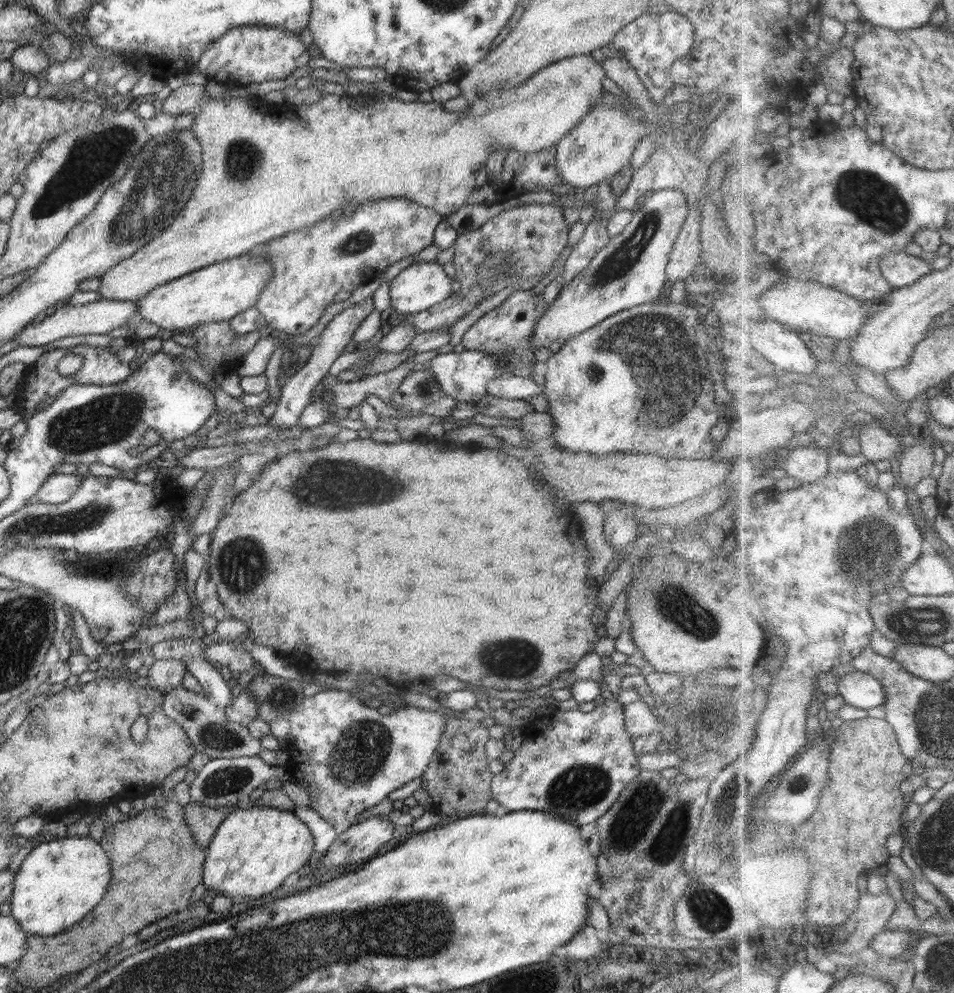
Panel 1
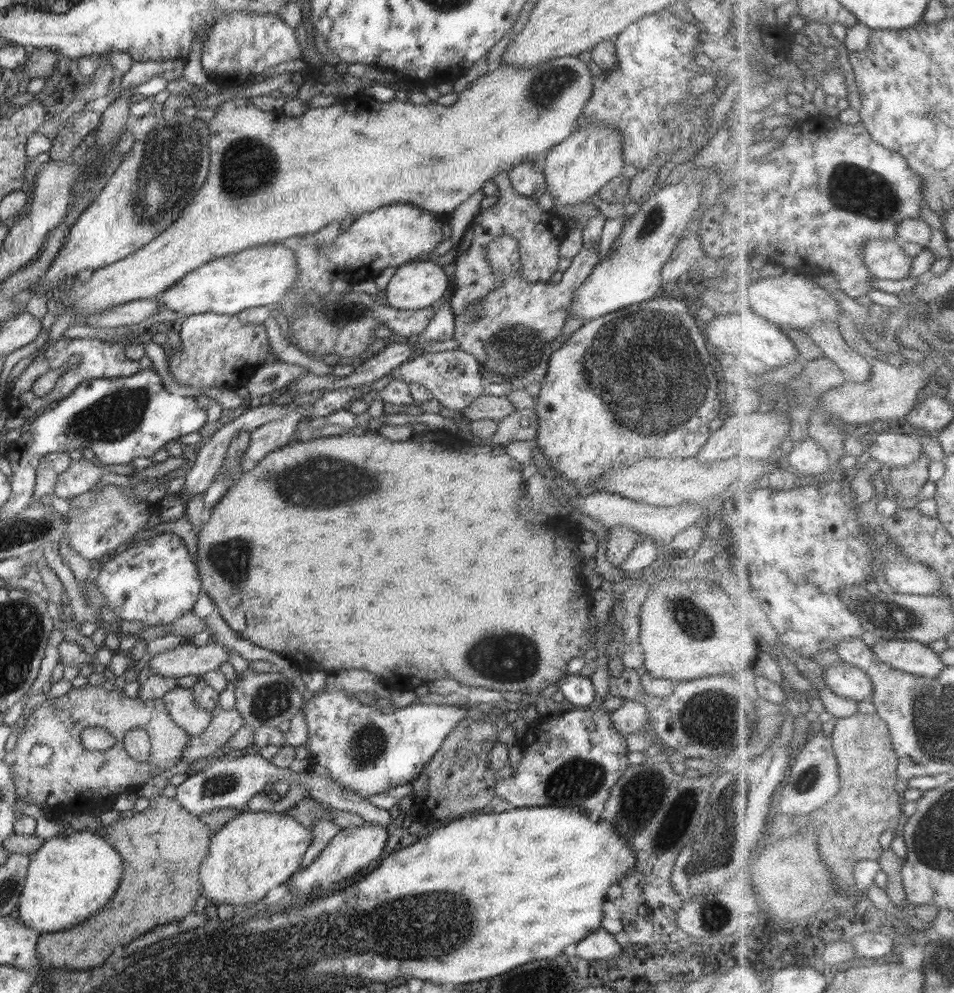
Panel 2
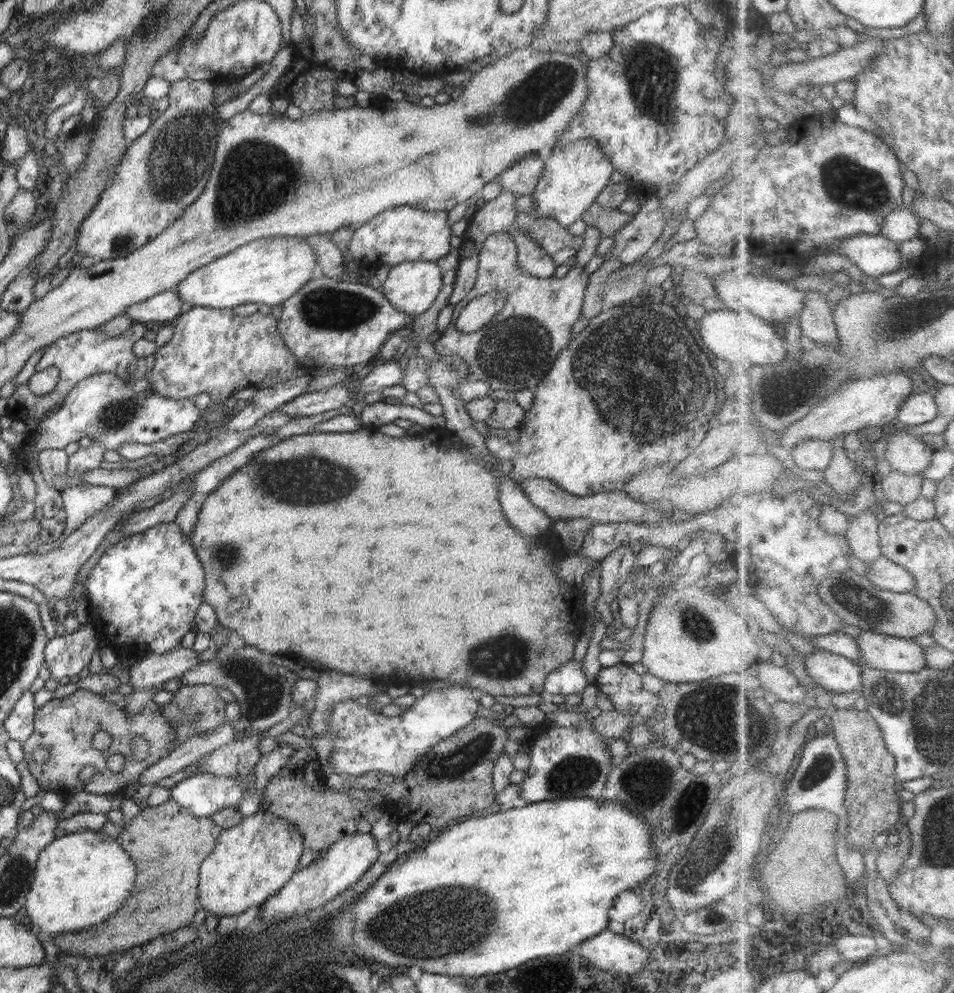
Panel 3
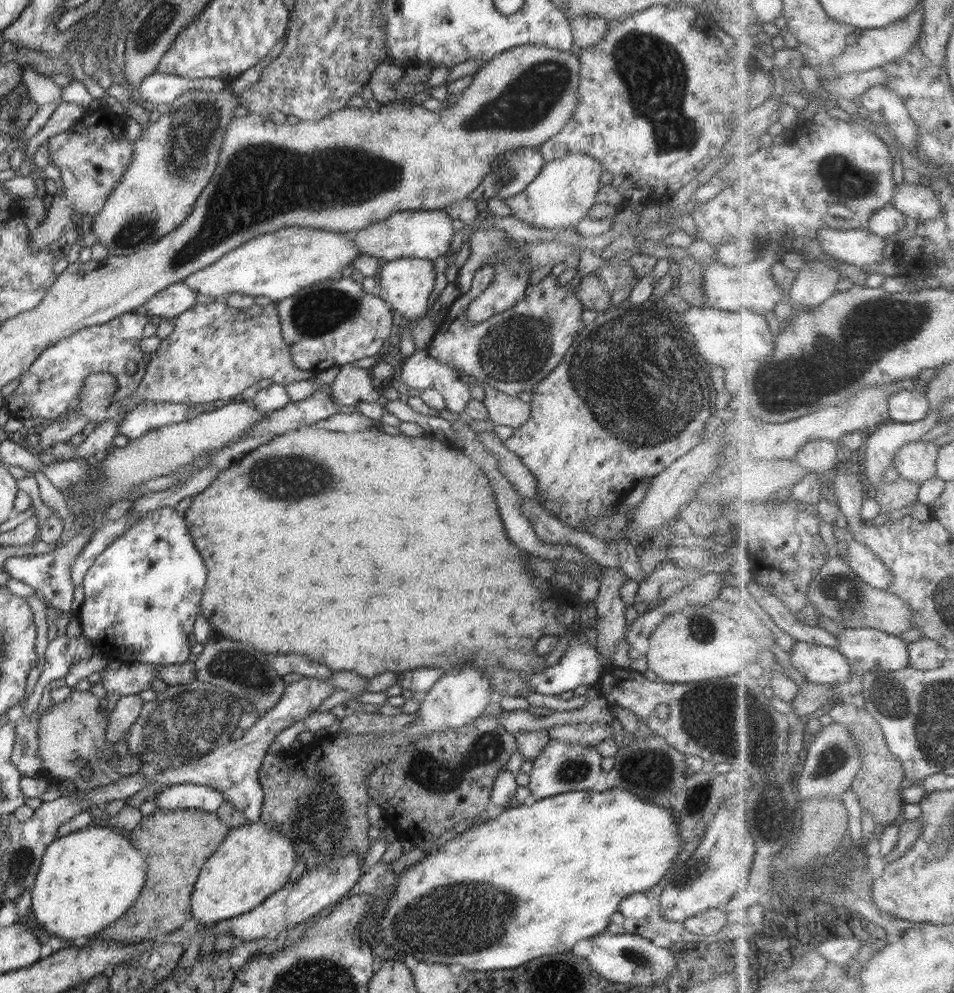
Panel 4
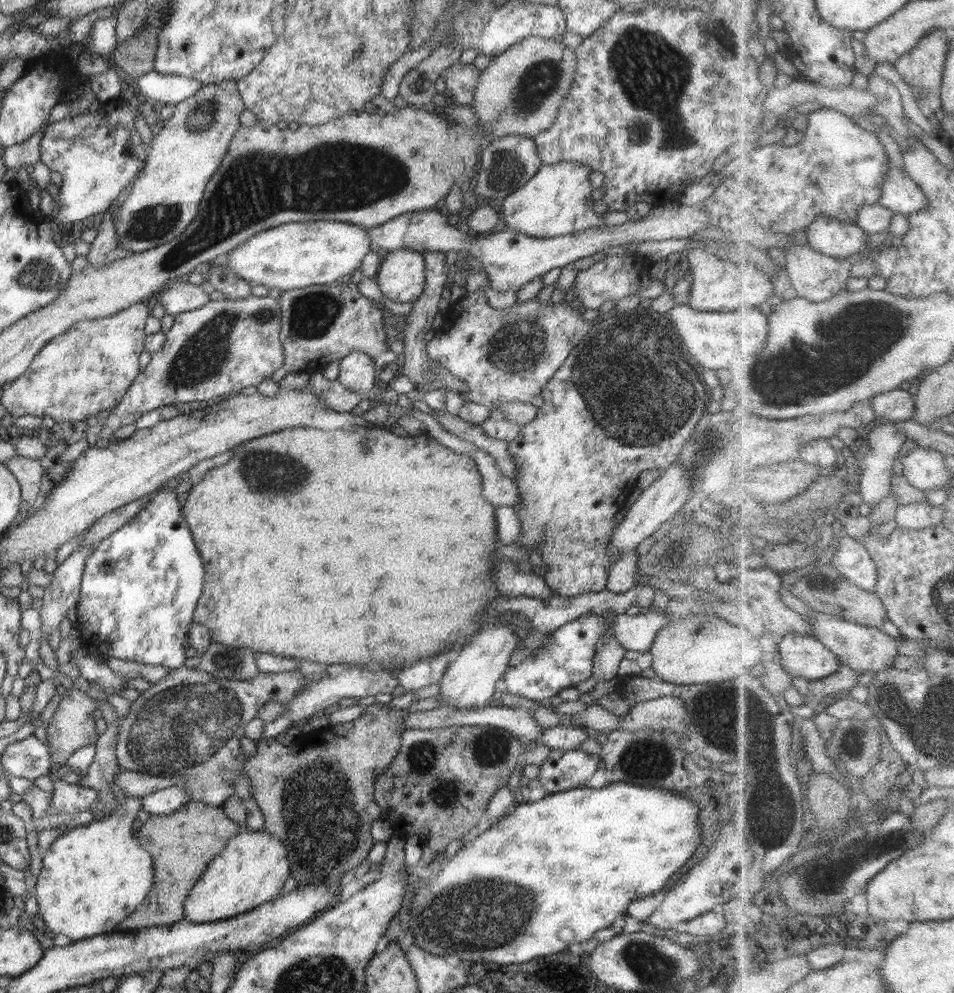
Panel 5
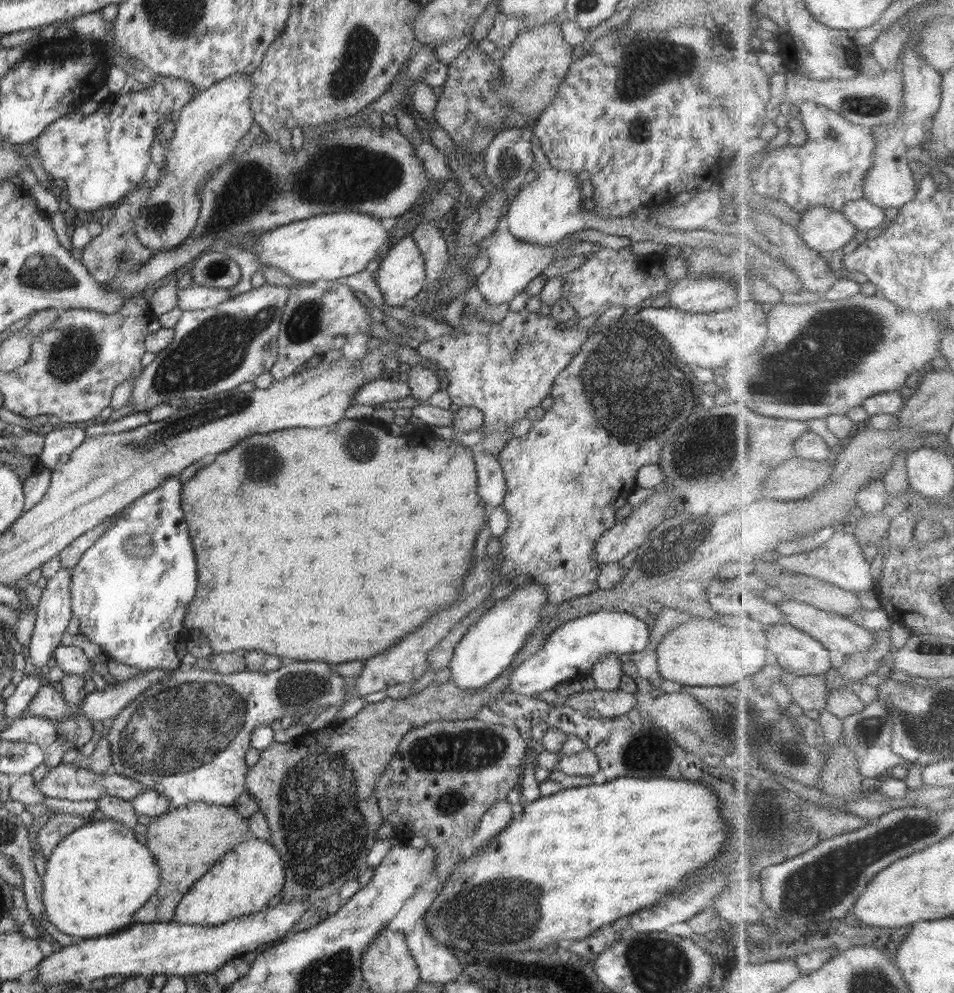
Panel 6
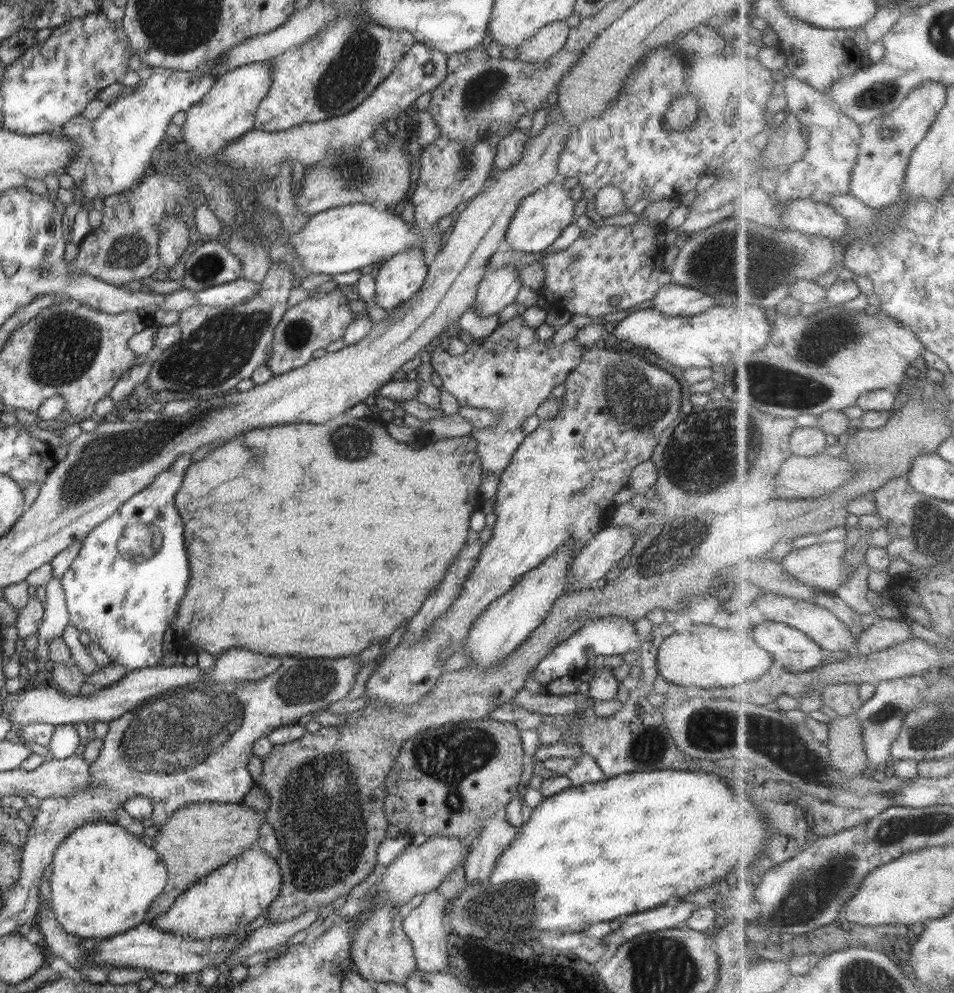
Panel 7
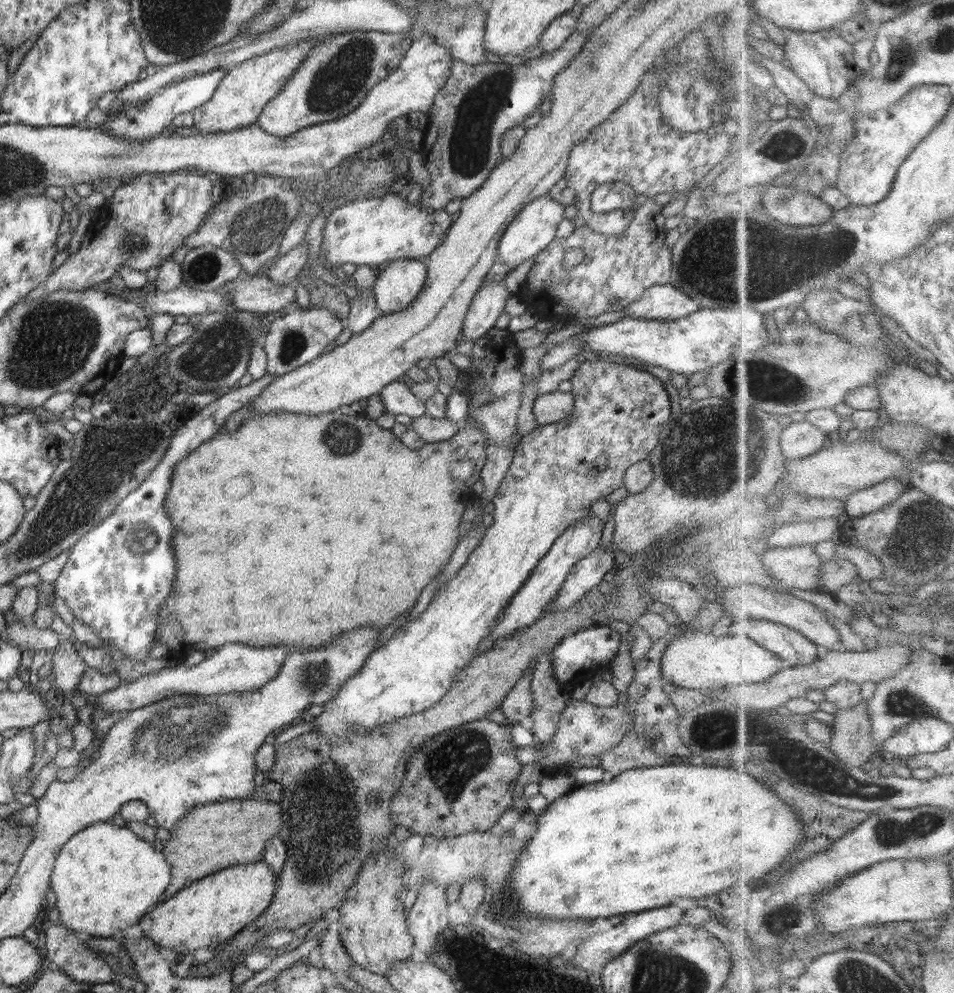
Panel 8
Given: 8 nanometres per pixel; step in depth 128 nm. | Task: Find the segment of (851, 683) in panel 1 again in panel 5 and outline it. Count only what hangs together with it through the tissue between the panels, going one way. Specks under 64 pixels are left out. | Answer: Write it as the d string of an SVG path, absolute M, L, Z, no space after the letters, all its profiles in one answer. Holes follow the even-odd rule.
M789 632L781 637L781 661L796 677L818 681L838 674L843 660L816 635Z

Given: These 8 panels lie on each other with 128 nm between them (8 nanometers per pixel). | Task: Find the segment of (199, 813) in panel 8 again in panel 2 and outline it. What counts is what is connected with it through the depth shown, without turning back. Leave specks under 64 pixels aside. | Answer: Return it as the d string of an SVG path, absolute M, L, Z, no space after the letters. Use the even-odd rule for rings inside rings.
M160 795L150 800L146 809L138 811L131 818L121 818L104 827L106 827L104 838L118 851L124 862L122 884L116 890L114 898L108 902L108 906L98 912L98 916L94 914L68 931L42 933L38 937L37 953L43 967L48 970L90 968L104 964L116 946L124 947L156 929L156 926L182 920L194 911L196 899L203 892L202 883L198 882L198 868L208 856L213 832L205 822L182 808L175 798Z

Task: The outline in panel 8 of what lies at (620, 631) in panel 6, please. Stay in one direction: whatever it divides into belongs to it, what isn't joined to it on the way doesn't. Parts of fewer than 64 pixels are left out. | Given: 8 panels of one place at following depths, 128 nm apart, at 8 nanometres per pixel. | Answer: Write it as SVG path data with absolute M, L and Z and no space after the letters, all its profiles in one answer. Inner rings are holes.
M607 624L592 625L561 638L558 646L550 654L550 664L552 664L554 676L560 686L568 684L568 682L574 684L576 680L580 679L585 680L602 662L612 661L618 655L622 640L621 634L610 629Z

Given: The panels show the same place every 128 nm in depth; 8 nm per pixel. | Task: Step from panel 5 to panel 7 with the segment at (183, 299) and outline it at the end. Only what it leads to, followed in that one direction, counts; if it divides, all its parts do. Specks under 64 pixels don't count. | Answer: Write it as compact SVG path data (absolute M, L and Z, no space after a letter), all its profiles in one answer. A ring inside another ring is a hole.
M240 277L238 280L211 286L198 292L194 292L197 303L206 306L232 307L242 304L245 300L250 300L252 296L258 294L261 283L246 280Z

